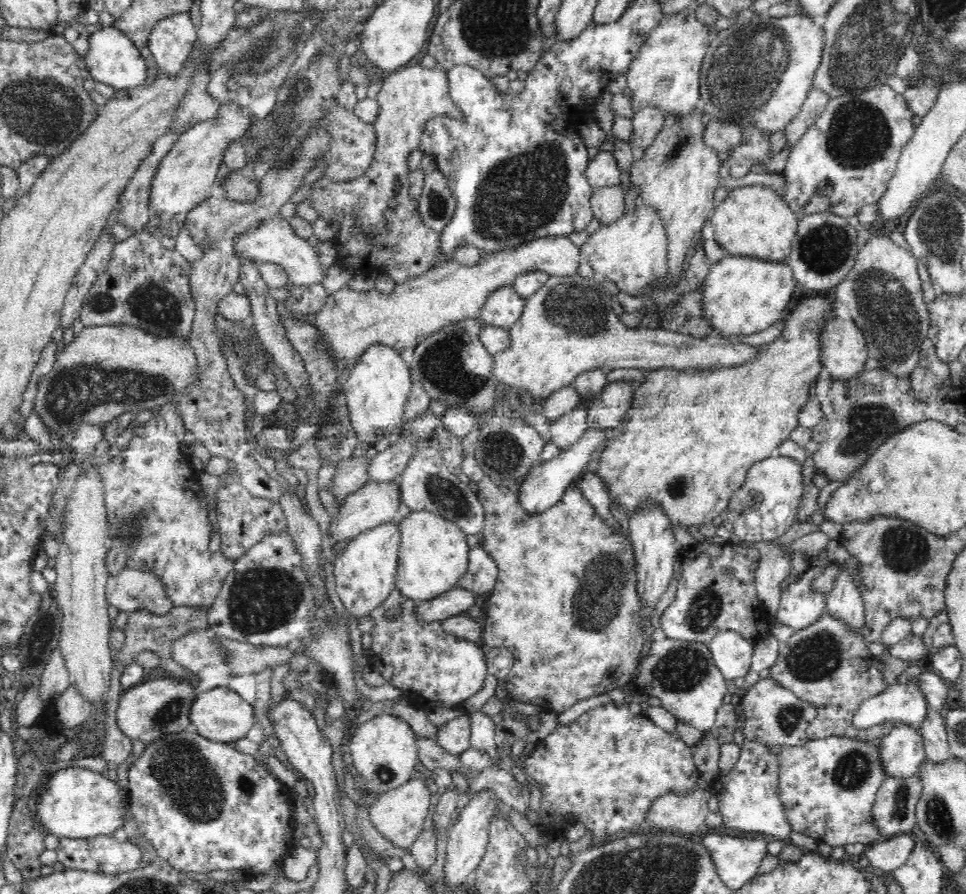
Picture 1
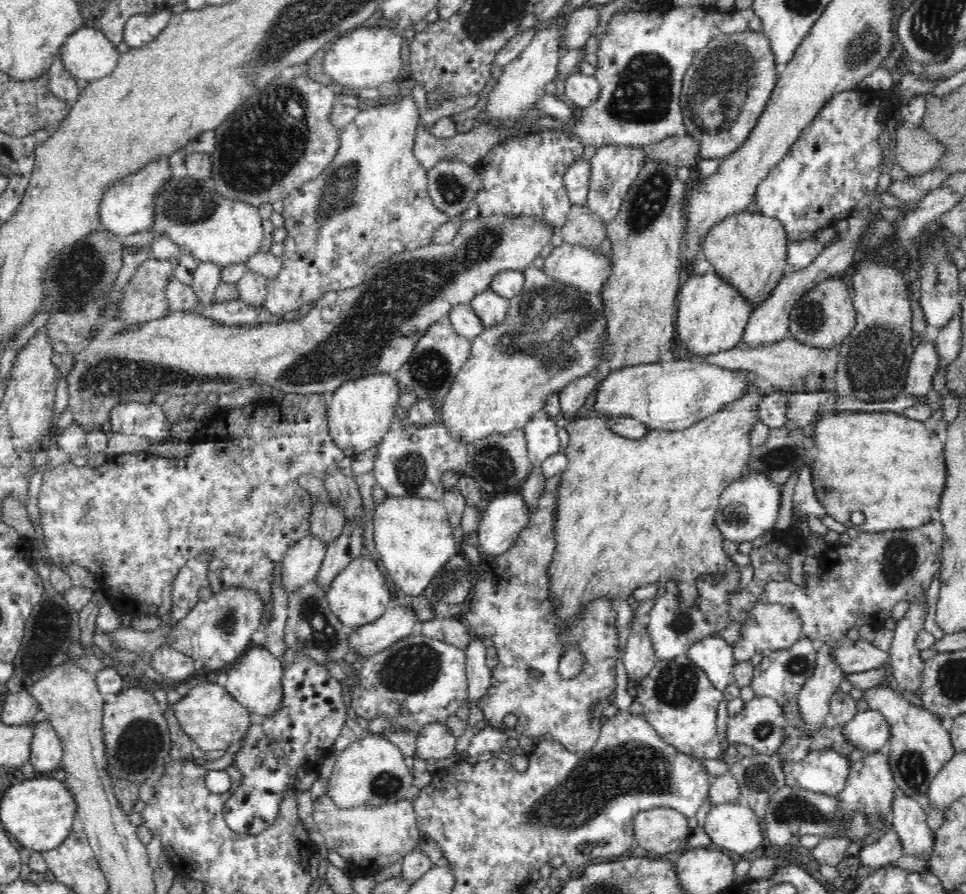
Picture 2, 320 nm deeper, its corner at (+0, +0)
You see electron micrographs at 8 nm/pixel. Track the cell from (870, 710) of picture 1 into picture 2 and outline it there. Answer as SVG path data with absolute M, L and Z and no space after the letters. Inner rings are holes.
M869 708L859 712L845 726L845 736L864 754L881 750L892 737L892 725L884 713Z

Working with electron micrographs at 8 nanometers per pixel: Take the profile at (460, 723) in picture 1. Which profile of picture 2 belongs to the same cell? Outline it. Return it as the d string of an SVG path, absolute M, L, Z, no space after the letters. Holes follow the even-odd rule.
M429 722L418 732L415 756L424 760L448 758L457 749L456 740L448 724Z

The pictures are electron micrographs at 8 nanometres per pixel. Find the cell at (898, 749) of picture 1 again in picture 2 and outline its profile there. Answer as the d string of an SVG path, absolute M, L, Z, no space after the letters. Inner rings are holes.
M884 752L865 754L863 759L856 762L851 768L849 780L844 790L836 796L841 801L845 818L850 818L856 810L868 814L871 818L884 818L892 809L895 802L895 793L898 786L890 767L890 755Z

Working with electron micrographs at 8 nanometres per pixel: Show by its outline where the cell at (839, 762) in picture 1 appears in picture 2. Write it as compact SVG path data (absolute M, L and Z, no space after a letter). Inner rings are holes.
M832 748L812 752L804 760L781 760L786 785L792 790L807 790L825 796L838 796L845 788L852 762Z

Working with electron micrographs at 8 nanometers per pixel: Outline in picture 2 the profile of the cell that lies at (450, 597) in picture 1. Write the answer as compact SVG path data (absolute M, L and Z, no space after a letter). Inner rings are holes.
M392 604L380 618L359 626L350 633L350 653L371 655L388 648L392 643L410 636L420 624L420 618L412 605L408 607Z

